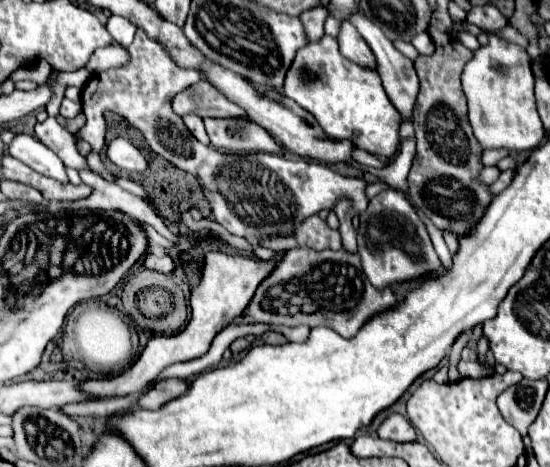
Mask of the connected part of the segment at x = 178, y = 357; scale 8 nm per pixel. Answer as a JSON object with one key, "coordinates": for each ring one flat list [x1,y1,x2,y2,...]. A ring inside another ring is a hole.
{"coordinates":[[209,252,205,256,201,282,197,284,197,288,191,290,189,302,191,302,193,318,189,320,185,330,181,330,179,334,173,334,173,336,151,338,147,342,145,350,141,352,139,360,127,372,123,372,115,378,109,378,109,380,87,380,87,382,83,382,85,392,89,392,93,396,101,396,101,398,125,396,125,394,131,394,131,392,139,392,149,382,153,382,163,368,167,368,175,362,187,362,187,360,201,358,203,354,207,354,213,338,229,324,229,320,233,316,239,316,245,310,245,304,249,304,249,300,253,298,253,292,257,290,261,280,265,280,273,272,273,268,281,262,283,254,285,252,277,252,271,260,263,262,263,260,245,258,245,256]]}

